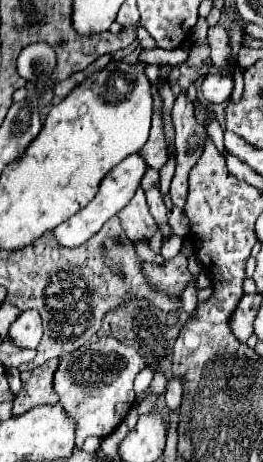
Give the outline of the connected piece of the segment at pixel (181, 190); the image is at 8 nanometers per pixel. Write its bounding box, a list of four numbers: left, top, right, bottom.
[171,91,207,209]

